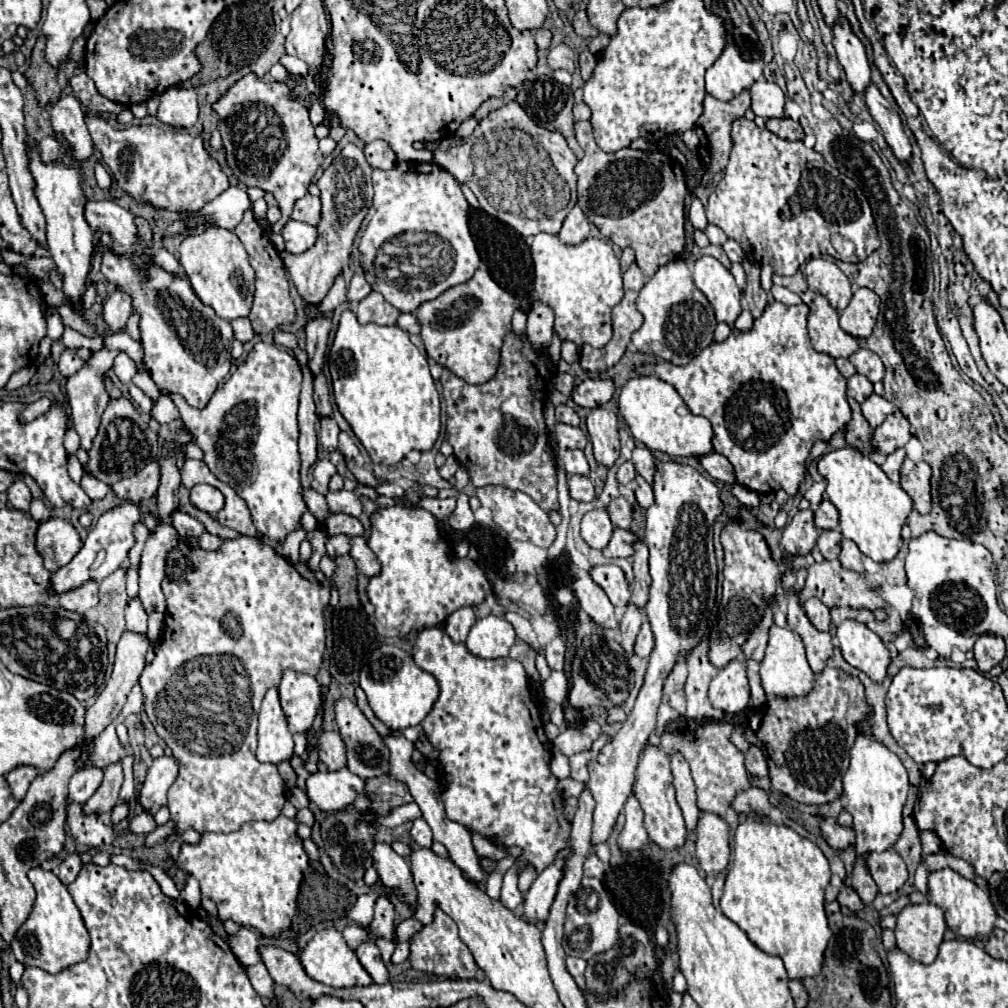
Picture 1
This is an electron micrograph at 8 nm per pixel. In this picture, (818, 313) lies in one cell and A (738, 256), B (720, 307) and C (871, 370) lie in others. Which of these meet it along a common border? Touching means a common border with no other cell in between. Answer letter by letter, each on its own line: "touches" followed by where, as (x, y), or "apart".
A: apart
B: apart
C: touches (855, 351)

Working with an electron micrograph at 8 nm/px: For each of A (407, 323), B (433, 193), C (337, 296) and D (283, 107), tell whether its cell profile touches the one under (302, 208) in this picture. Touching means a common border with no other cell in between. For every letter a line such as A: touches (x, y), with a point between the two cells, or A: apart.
A: apart
B: apart
C: apart
D: touches (295, 203)

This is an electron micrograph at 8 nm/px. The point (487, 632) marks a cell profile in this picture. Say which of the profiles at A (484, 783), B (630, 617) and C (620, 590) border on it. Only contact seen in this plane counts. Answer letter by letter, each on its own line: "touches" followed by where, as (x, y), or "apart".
A: touches (480, 656)
B: apart
C: apart

